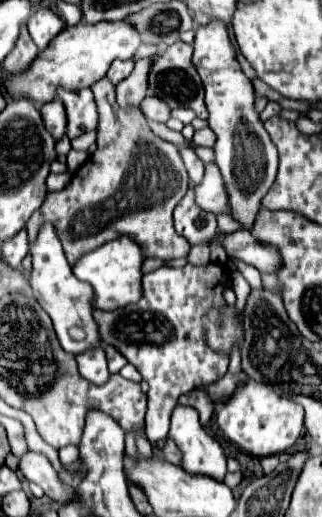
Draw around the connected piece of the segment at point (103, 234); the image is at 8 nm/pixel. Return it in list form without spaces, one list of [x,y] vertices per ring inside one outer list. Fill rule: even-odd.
[[[101,78],[91,86],[97,102],[99,112],[99,124],[97,124],[97,150],[91,154],[90,164],[84,164],[73,174],[71,184],[63,188],[63,192],[49,192],[41,208],[29,218],[27,230],[29,236],[35,236],[35,228],[39,224],[51,222],[55,224],[55,230],[59,234],[59,240],[63,244],[65,256],[69,264],[75,264],[83,252],[91,252],[99,248],[101,244],[115,240],[117,236],[129,236],[133,242],[139,244],[145,258],[161,258],[161,260],[173,260],[183,258],[189,254],[191,244],[179,236],[173,228],[173,208],[187,192],[187,170],[183,166],[183,160],[177,152],[177,148],[165,140],[159,140],[149,128],[147,118],[139,112],[139,108],[119,108],[115,102],[115,86]]]

